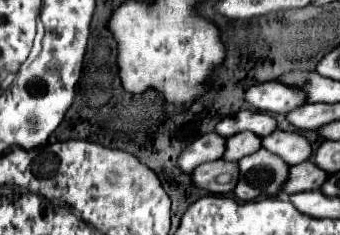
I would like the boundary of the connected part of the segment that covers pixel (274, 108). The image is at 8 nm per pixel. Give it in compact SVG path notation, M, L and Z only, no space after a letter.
M274 81L250 87L246 91L246 101L260 111L290 113L290 109L306 103L306 93L302 93L302 89L294 89L292 85L280 85Z

